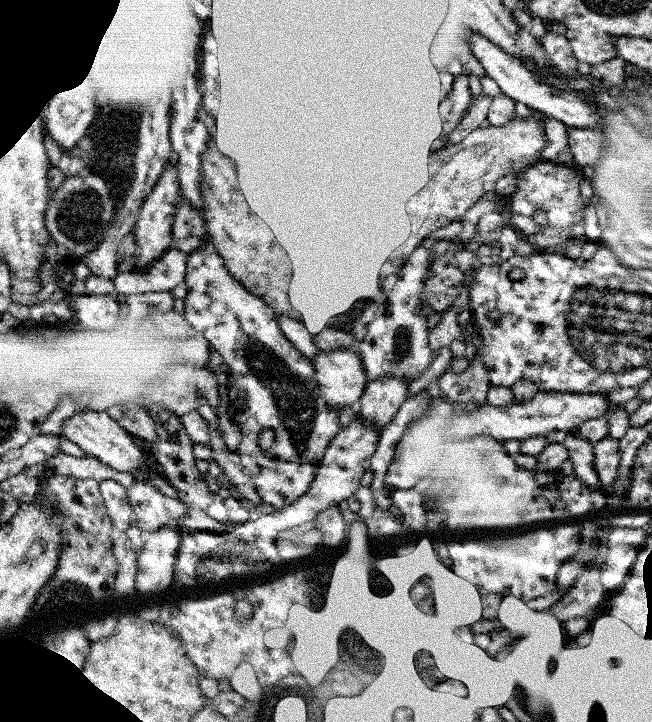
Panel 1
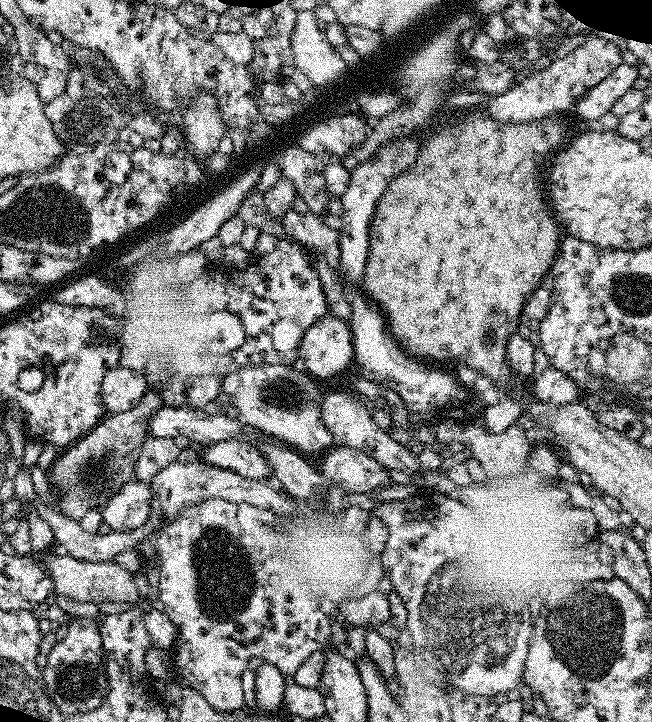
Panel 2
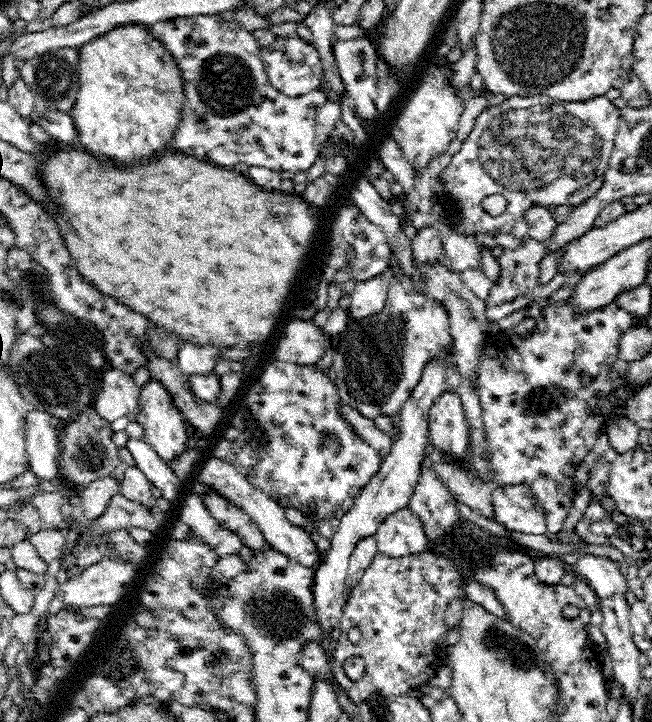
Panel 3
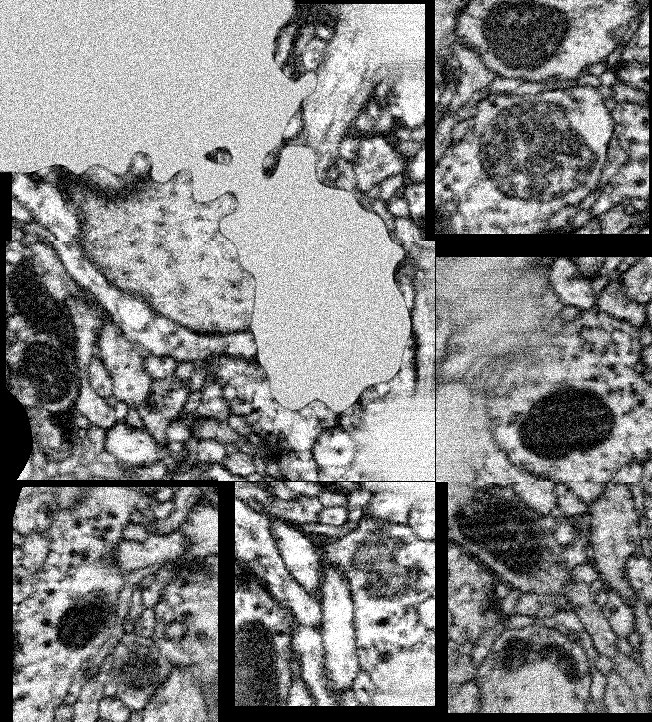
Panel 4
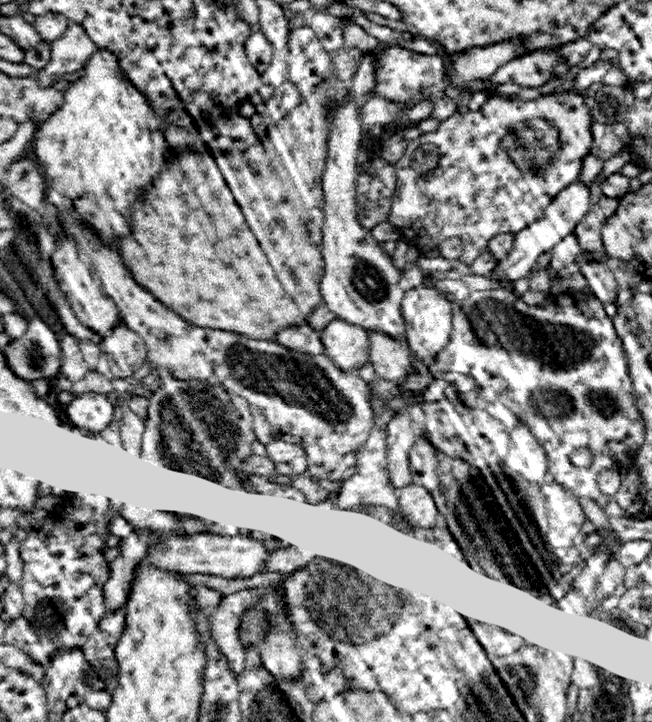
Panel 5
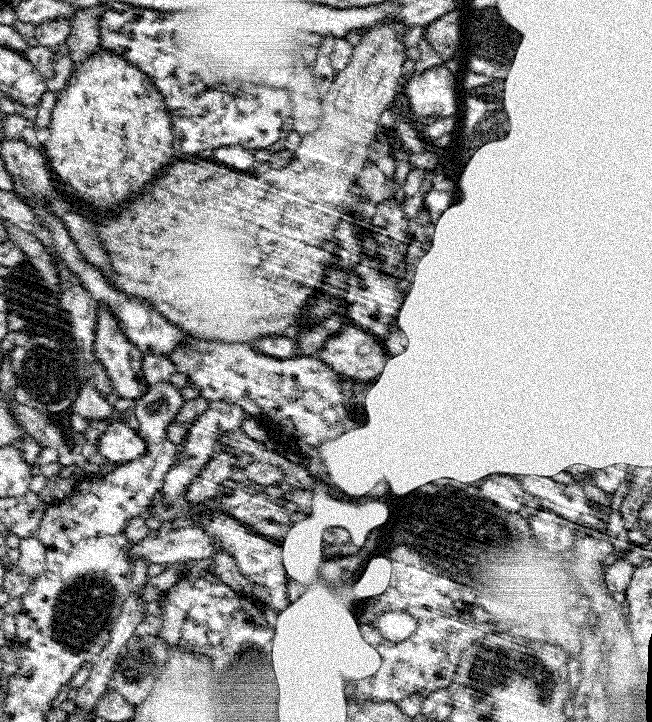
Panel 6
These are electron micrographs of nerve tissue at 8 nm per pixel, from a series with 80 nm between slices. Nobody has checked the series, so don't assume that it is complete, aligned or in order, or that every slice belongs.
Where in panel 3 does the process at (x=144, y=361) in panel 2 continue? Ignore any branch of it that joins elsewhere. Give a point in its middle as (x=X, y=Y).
(x=366, y=552)

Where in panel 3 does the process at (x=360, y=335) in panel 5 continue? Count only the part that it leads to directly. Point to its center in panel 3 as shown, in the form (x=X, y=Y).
(x=297, y=342)

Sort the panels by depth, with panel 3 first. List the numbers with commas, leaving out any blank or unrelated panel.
3, 2, 4, 6, 1, 5

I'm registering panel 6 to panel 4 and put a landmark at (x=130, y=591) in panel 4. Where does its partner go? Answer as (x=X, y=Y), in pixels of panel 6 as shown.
(x=132, y=589)

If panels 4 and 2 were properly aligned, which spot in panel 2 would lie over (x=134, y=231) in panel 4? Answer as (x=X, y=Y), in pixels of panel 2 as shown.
(x=486, y=176)

